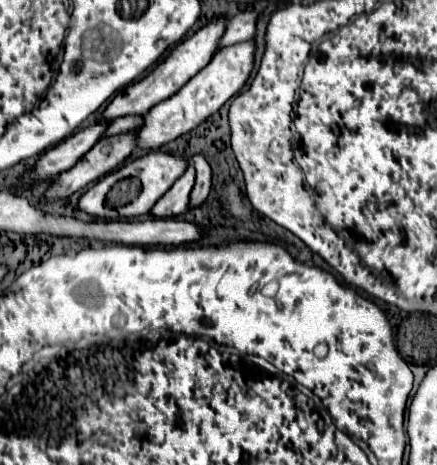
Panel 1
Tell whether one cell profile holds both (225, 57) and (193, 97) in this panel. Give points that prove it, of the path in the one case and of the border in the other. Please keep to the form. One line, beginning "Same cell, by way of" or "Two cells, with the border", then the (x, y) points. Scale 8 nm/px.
Same cell, by way of (187, 94)

